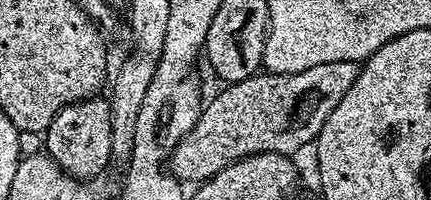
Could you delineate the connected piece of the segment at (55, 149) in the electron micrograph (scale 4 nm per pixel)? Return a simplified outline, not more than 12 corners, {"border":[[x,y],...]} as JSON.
{"border":[[105,98],[55,115],[44,151],[67,175],[90,181],[111,162]]}

